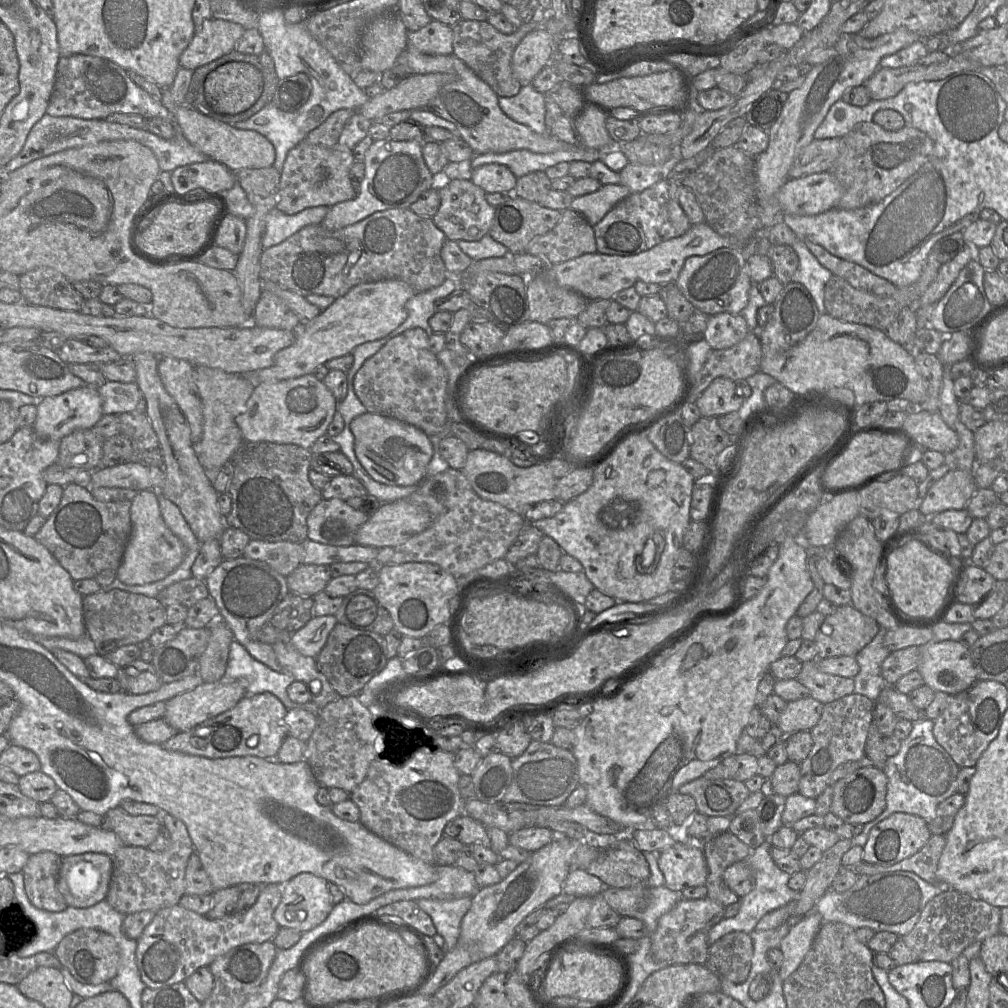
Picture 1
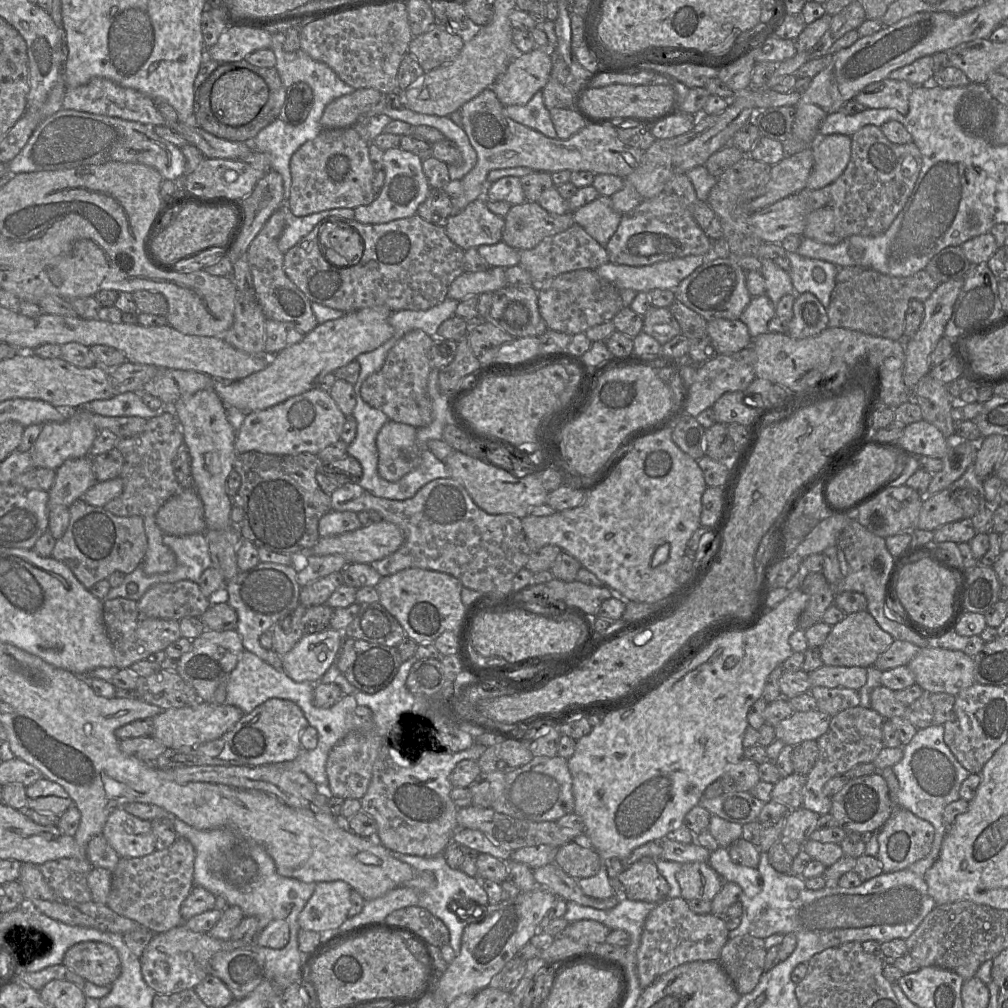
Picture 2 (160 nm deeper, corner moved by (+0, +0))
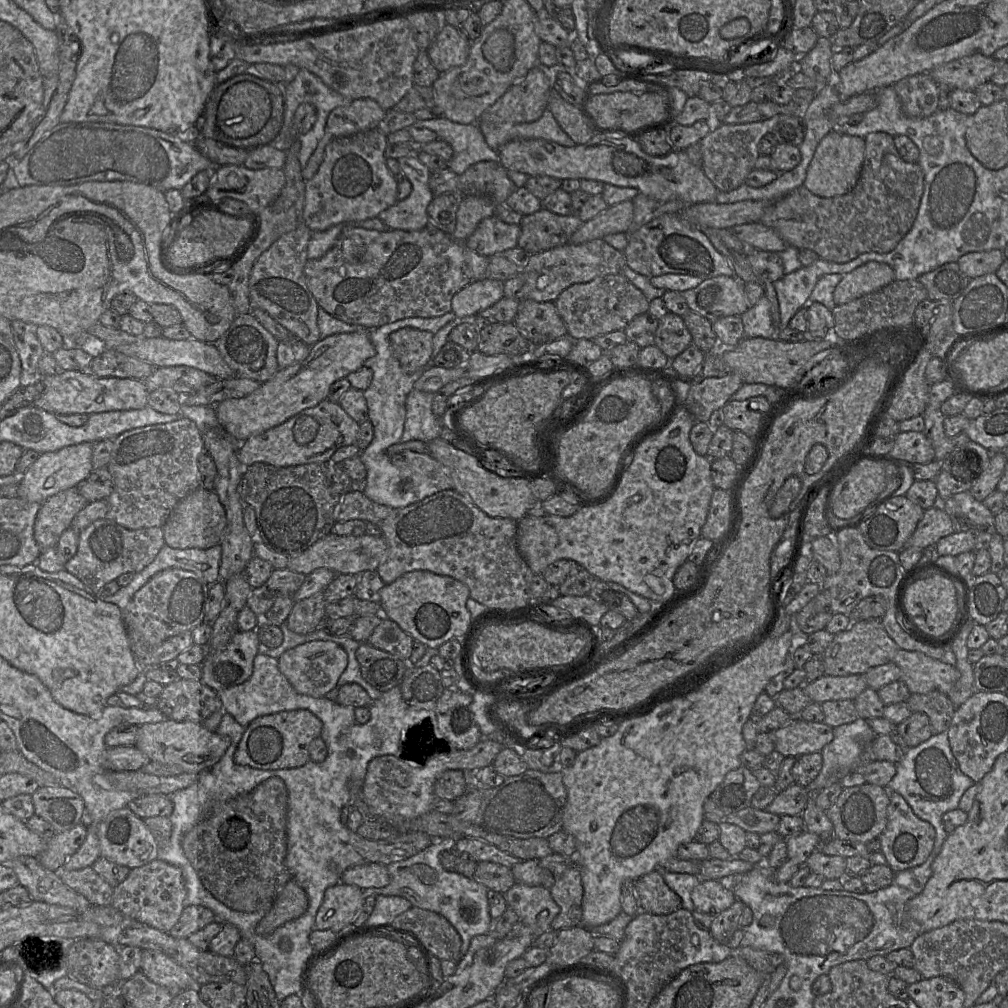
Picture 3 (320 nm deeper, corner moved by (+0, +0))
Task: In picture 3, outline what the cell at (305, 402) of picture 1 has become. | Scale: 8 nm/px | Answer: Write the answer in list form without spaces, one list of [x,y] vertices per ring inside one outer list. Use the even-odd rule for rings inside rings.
[[[328,398],[307,408],[284,423],[252,436],[238,446],[238,460],[243,467],[262,462],[277,467],[310,463],[330,463],[332,455],[343,446],[357,442],[359,423],[351,418],[339,403]]]

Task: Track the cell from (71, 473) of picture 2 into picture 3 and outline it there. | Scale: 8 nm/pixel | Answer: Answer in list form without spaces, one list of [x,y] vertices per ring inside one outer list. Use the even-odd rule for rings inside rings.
[[[77,487],[61,491],[41,504],[34,524],[40,553],[57,546],[61,534],[71,527],[74,517],[86,504]]]

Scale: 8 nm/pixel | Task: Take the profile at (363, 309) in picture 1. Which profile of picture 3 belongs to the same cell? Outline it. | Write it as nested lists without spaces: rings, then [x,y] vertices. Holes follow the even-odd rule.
[[[369,331],[340,333],[322,338],[310,347],[309,356],[305,360],[280,368],[270,380],[261,383],[251,394],[216,404],[217,419],[237,443],[242,443],[327,399],[329,389],[335,381],[359,370],[375,354]]]

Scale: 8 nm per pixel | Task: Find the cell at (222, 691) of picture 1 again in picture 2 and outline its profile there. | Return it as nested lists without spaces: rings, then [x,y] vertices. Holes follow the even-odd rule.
[[[200,701],[192,706],[171,708],[157,714],[152,718],[152,736],[161,741],[167,748],[179,749],[187,746],[198,746],[219,739],[232,729],[243,715],[243,711],[234,705]]]

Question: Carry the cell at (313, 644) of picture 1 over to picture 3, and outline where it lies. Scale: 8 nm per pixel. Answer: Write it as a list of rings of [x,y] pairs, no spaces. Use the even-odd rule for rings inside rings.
[[[315,640],[300,644],[285,651],[279,658],[279,669],[294,689],[315,698],[326,694],[338,684],[341,674],[348,664],[348,655],[344,648],[331,641]]]

